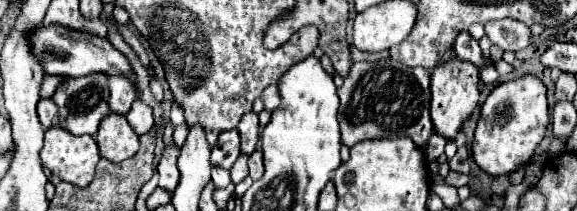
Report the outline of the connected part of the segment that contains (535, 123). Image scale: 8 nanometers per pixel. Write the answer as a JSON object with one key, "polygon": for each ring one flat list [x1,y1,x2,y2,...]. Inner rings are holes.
{"polygon":[[520,75,518,79,500,83,492,89,482,105,482,115,476,125,476,135,472,143,472,153,476,165,488,175,508,175,520,165,528,163,544,139,546,127,550,123,546,85,534,75]]}

